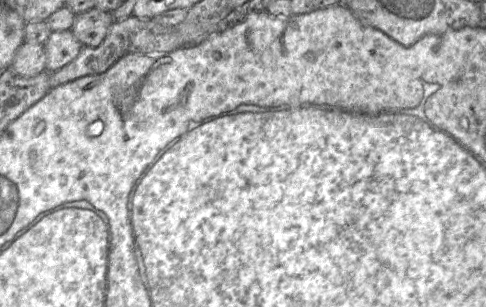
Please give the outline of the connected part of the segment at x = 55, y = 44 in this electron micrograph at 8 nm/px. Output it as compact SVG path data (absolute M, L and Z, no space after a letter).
M71 30L52 31L44 44L46 71L53 73L76 58L82 44Z

